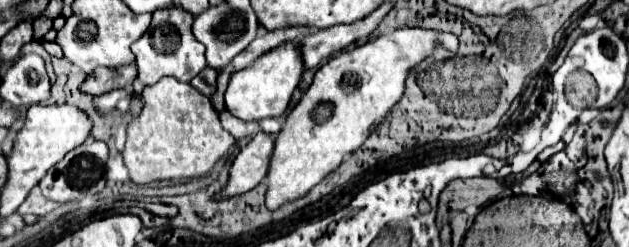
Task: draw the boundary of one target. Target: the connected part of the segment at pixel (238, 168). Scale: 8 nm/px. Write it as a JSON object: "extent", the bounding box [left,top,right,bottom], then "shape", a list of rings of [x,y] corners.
{"extent":[217,131,273,199],"shape":[[[259,131],[235,157],[229,173],[229,183],[217,195],[217,199],[241,195],[259,185],[259,181],[267,177],[271,153],[273,153],[273,137]]]}

